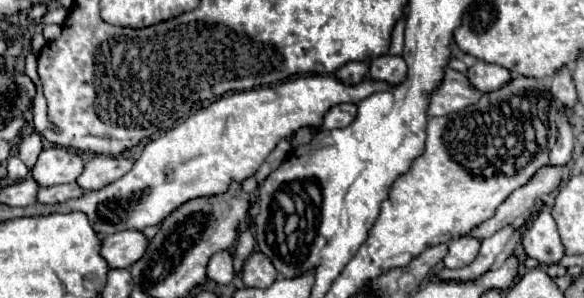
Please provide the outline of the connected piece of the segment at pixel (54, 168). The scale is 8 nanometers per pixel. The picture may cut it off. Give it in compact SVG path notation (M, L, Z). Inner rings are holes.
M53 146L39 154L31 174L41 186L53 186L73 182L83 172L83 168L85 160L77 150Z

